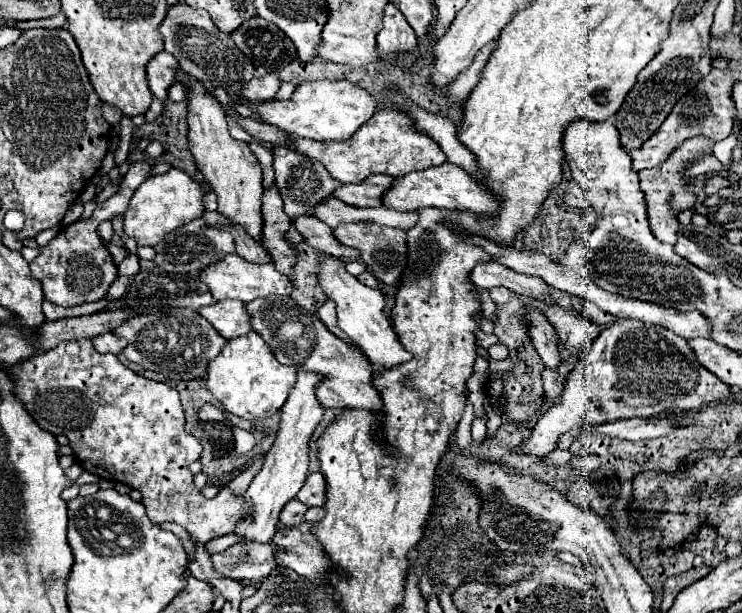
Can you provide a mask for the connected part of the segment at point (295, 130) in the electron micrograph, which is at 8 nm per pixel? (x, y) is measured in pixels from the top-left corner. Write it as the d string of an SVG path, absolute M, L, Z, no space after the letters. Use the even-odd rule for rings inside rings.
M320 80L320 82L302 82L296 86L292 96L284 102L268 100L258 106L258 116L262 122L274 124L280 130L294 134L298 138L310 140L334 140L346 142L350 136L376 112L378 102L364 88L356 88L356 84L346 80Z

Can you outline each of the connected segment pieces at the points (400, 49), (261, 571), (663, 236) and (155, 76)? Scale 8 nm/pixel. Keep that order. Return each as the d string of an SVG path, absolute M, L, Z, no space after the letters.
M388 4L384 10L384 28L378 32L378 56L392 56L392 54L404 54L416 48L416 32L406 22L402 12Z
M234 544L220 554L212 554L212 564L226 578L258 584L276 568L274 550L272 544Z
M694 136L690 140L684 140L668 156L668 160L662 166L638 172L640 187L646 194L648 224L650 224L650 230L654 232L654 236L660 242L666 242L666 244L672 244L672 246L678 242L678 226L680 226L678 214L698 202L698 198L694 194L690 194L690 190L688 190L688 176L684 172L686 172L686 168L690 168L688 166L690 160L694 160L698 156L712 154L712 146L714 146L712 140L706 140L704 136Z
M158 52L146 66L148 86L152 94L162 102L168 104L168 88L178 80L178 74L184 74L180 64L168 52Z

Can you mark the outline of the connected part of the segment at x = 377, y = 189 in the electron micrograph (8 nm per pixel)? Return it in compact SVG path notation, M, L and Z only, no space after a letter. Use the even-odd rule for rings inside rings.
M374 174L358 184L336 188L334 196L350 206L380 206L380 198L390 188L392 182L394 182L392 176Z

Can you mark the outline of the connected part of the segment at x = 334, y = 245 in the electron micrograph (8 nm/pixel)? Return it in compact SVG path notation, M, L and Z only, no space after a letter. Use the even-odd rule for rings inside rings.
M298 216L298 220L292 220L292 226L304 236L304 242L316 250L328 252L336 258L344 258L344 260L358 260L358 252L354 252L352 248L342 246L334 236L332 236L332 228L326 226L322 220L314 218L314 216Z

